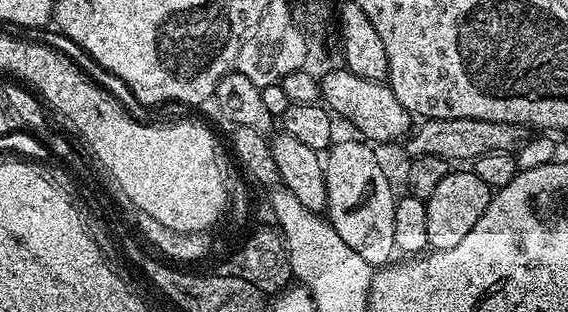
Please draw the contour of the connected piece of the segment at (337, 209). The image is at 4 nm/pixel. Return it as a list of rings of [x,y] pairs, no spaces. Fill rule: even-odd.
[[[338,139],[324,153],[325,185],[327,186],[327,219],[329,225],[371,266],[384,266],[395,255],[395,208],[396,199],[377,156],[364,139]]]

